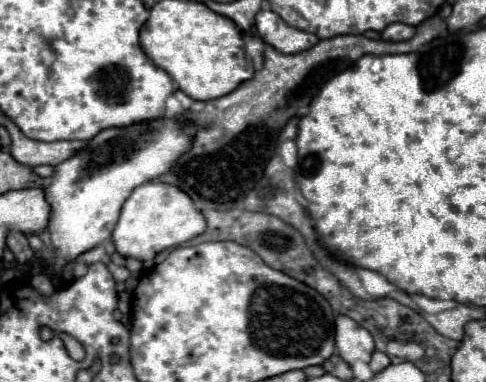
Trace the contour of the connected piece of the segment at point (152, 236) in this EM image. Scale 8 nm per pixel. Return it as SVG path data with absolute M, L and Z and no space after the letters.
M146 182L132 190L128 200L122 206L118 224L112 232L114 248L124 258L136 260L154 260L154 256L166 248L180 246L194 236L206 230L206 220L200 210L194 206L192 198L176 186L168 186L164 182Z

